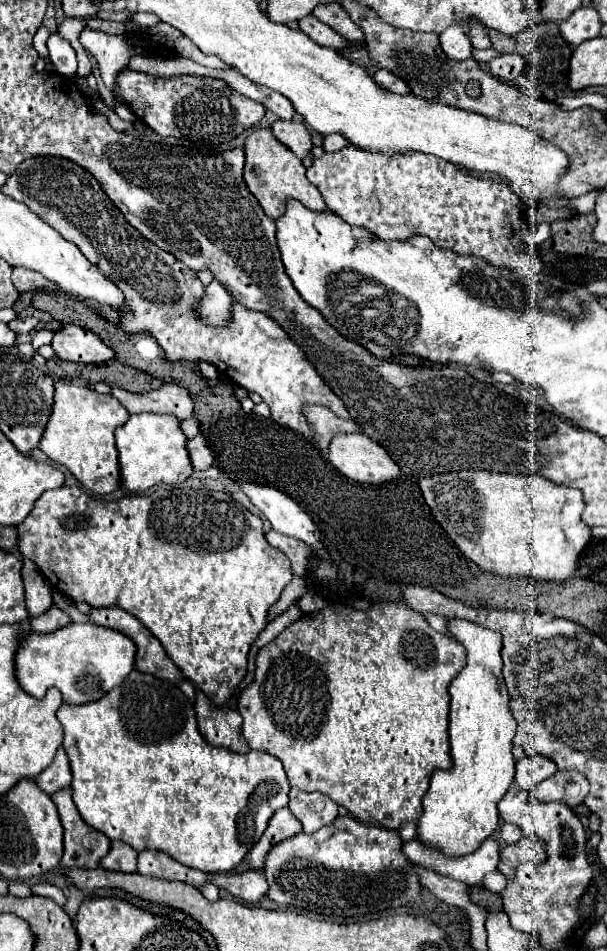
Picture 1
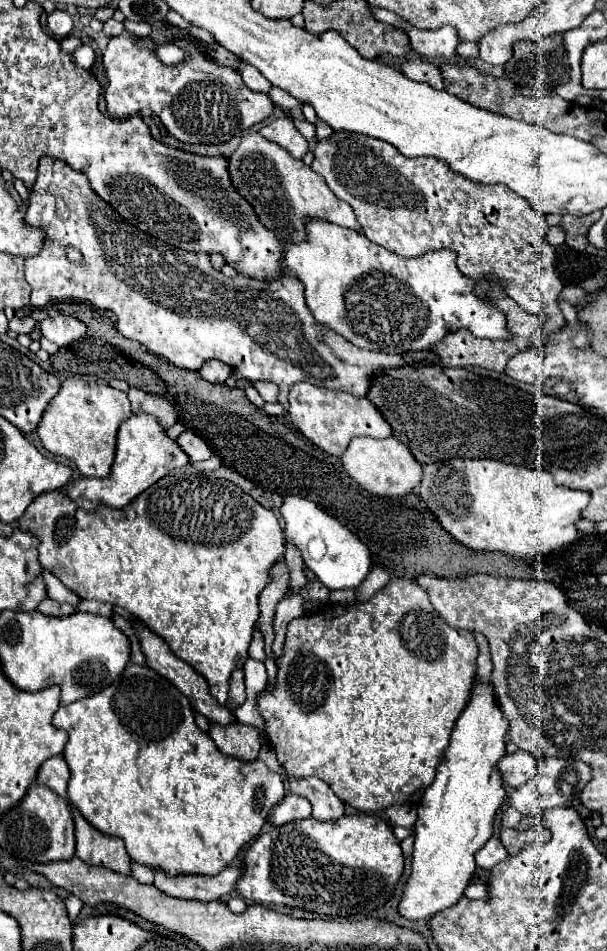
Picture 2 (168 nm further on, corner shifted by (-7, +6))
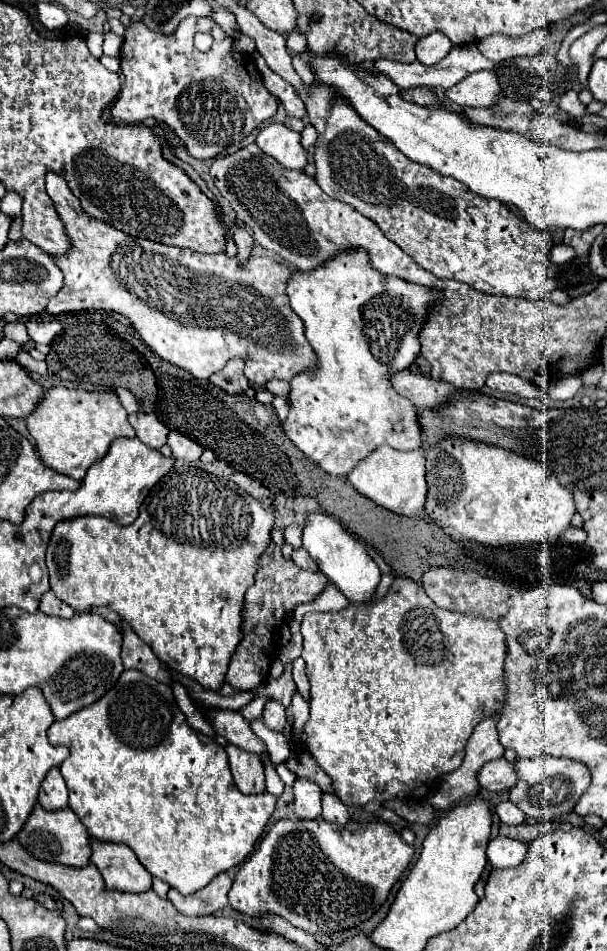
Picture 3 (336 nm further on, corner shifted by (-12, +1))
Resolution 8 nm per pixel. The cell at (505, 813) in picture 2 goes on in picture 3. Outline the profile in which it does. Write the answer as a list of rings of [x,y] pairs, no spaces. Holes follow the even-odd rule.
[[[502,801],[500,805],[496,805],[496,813],[498,813],[500,821],[506,825],[520,825],[526,821],[524,813],[516,805],[512,805],[510,801]]]

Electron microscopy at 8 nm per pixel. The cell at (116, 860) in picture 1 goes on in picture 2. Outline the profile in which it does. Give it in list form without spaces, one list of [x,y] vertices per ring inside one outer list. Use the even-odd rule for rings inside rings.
[[[133,862],[133,878],[141,884],[153,884],[153,870],[151,868],[143,868],[141,864]]]

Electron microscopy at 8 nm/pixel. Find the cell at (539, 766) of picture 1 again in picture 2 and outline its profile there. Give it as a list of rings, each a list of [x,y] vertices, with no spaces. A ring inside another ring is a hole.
[[[519,750],[513,754],[505,754],[499,760],[497,772],[507,786],[517,788],[519,784],[525,784],[527,780],[531,780],[531,776],[537,774],[537,766],[539,766],[539,760],[535,756]]]

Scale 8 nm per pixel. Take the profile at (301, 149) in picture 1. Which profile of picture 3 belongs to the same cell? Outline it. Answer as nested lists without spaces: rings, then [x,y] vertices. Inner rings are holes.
[[[280,123],[266,125],[264,129],[260,129],[256,143],[266,155],[274,157],[286,169],[298,169],[300,171],[306,165],[308,153],[300,145],[300,133],[288,129],[286,125],[280,125]]]

